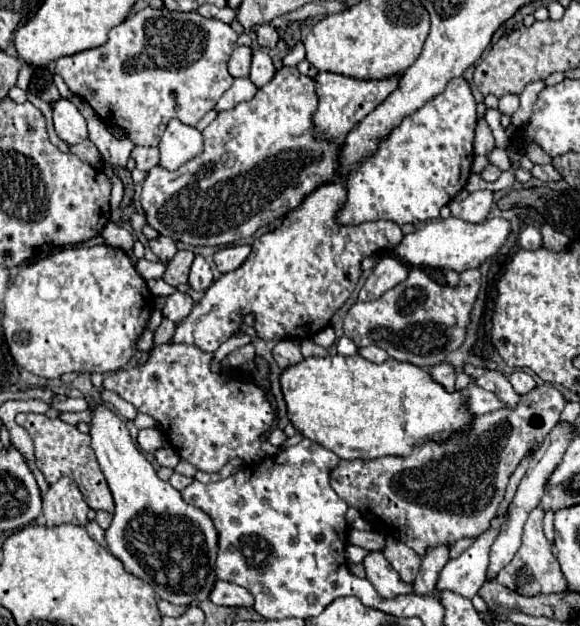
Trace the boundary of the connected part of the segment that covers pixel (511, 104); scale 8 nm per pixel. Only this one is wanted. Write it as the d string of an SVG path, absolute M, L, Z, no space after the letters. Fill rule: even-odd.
M504 95L504 97L500 99L498 111L500 111L502 115L512 115L516 109L518 109L518 97L516 97L516 95Z

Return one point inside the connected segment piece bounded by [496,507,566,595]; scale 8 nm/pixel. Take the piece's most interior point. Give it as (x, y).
(534, 569)

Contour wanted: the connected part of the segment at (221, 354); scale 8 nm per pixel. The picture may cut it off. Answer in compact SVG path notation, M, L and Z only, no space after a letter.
M233 335L224 342L215 352L214 361L212 361L212 371L218 373L221 370L221 361L231 352L236 349L252 343L252 337L249 335Z

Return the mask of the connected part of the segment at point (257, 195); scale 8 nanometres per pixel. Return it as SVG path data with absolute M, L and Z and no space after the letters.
M282 67L274 79L258 89L254 99L222 111L204 131L202 155L190 159L176 171L154 167L142 185L140 203L146 213L146 225L160 235L168 235L174 241L186 245L228 245L238 239L250 237L256 229L282 219L288 211L296 209L302 199L318 185L334 179L334 167L340 153L340 145L330 141L318 141L314 137L312 113L318 107L314 81L302 75L296 67Z

